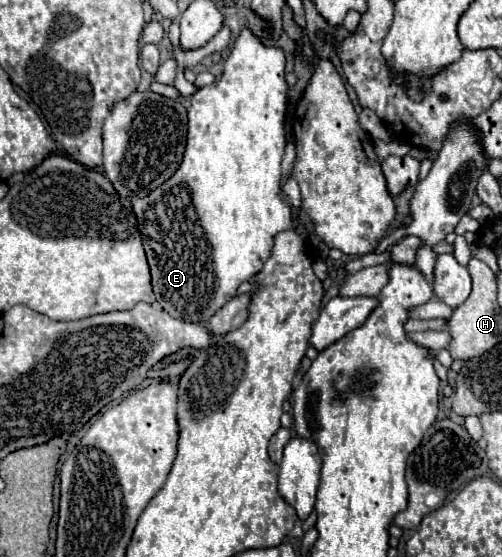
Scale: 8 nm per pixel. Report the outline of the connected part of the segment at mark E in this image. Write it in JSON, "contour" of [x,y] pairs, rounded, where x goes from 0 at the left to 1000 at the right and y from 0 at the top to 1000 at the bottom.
{"contour":[[[486,52],[478,59],[478,66],[470,70],[470,77],[466,77],[462,99],[446,110],[446,131],[434,138],[434,145],[426,153],[402,156],[378,178],[375,253],[371,253],[371,275],[367,275],[367,285],[363,285],[355,307],[327,332],[319,332],[319,339],[307,339],[295,354],[263,357],[263,372],[267,372],[271,393],[275,393],[275,411],[283,418],[283,436],[287,436],[287,451],[291,451],[295,476],[299,476],[303,522],[311,530],[315,548],[331,562],[339,562],[347,573],[359,573],[359,576],[371,576],[371,580],[410,580],[438,551],[446,551],[470,530],[470,519],[478,515],[478,508],[502,501],[522,483],[530,465],[542,458],[546,422],[558,418],[558,415],[590,411],[590,400],[582,393],[582,375],[578,375],[578,368],[566,364],[566,350],[562,350],[562,339],[558,339],[558,325],[562,325],[558,289],[562,289],[566,264],[570,264],[566,214],[570,214],[570,174],[574,174],[566,113],[570,113],[570,106],[566,106],[562,88],[526,84],[514,74],[514,66],[506,66],[494,52]]]}

